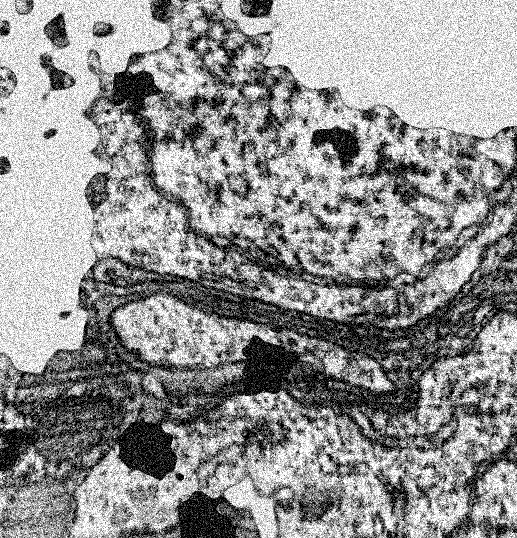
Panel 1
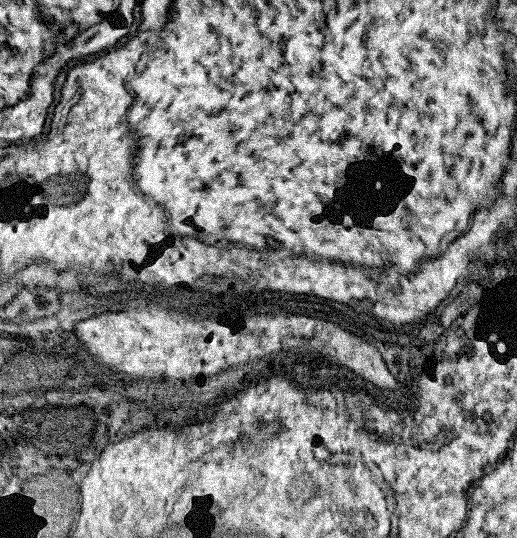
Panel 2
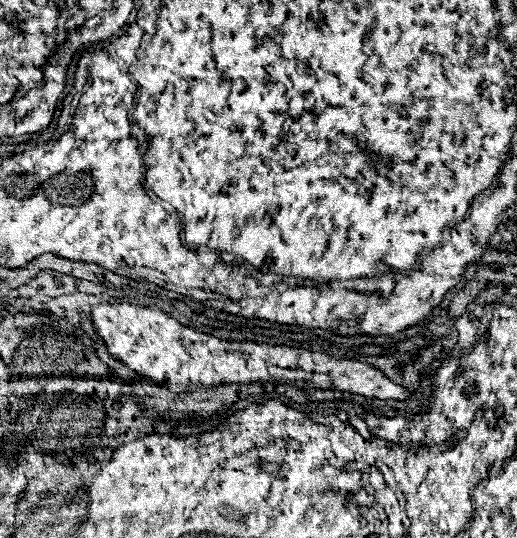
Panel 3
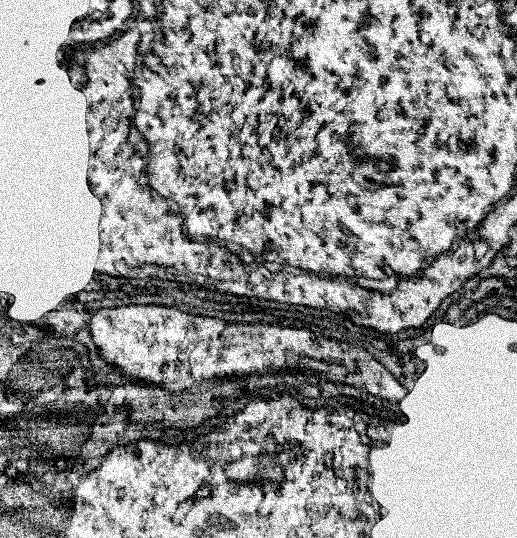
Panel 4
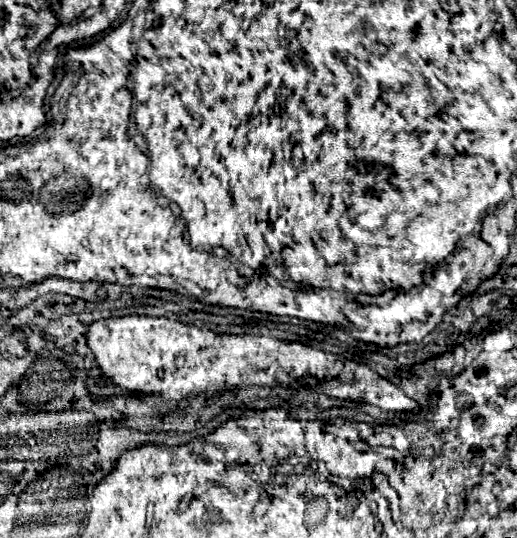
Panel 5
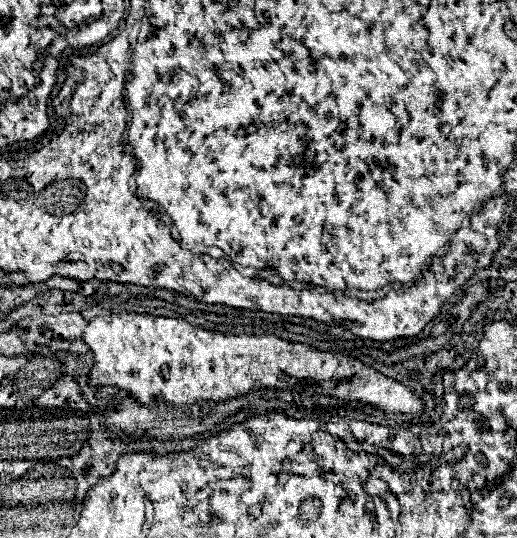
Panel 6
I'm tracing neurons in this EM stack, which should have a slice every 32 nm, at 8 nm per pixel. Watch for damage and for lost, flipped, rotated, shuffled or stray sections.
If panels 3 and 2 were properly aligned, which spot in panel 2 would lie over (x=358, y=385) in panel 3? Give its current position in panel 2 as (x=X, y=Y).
(x=361, y=368)

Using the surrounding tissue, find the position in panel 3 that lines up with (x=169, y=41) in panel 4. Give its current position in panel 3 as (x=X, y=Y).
(x=166, y=35)

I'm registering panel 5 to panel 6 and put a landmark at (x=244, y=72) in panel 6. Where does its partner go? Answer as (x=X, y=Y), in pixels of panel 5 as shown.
(x=244, y=64)

